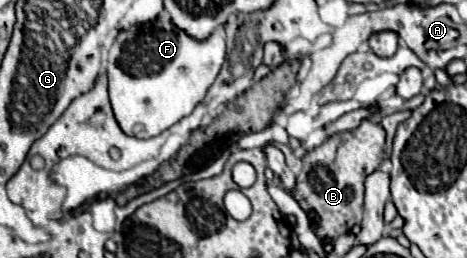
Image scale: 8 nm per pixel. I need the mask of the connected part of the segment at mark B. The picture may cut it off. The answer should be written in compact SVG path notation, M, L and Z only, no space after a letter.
M363 120L355 130L337 132L329 136L321 146L303 154L303 170L297 176L291 196L309 214L317 214L317 222L311 222L311 230L323 242L333 242L341 234L351 232L363 218L363 182L381 164L385 144L385 130L381 124Z

